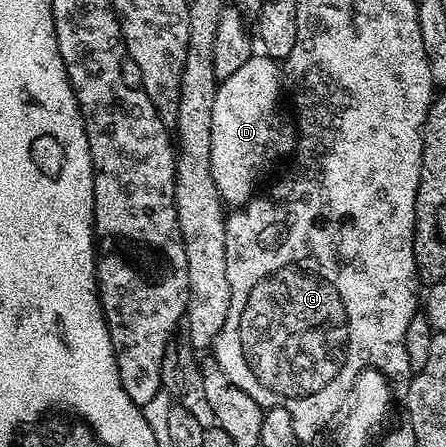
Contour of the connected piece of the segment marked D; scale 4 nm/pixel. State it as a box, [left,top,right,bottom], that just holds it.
[210,56,296,207]

